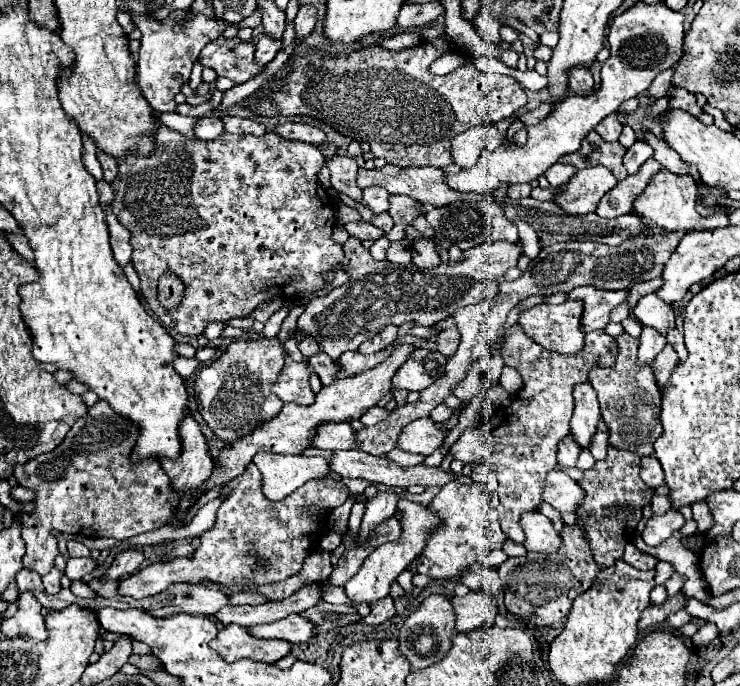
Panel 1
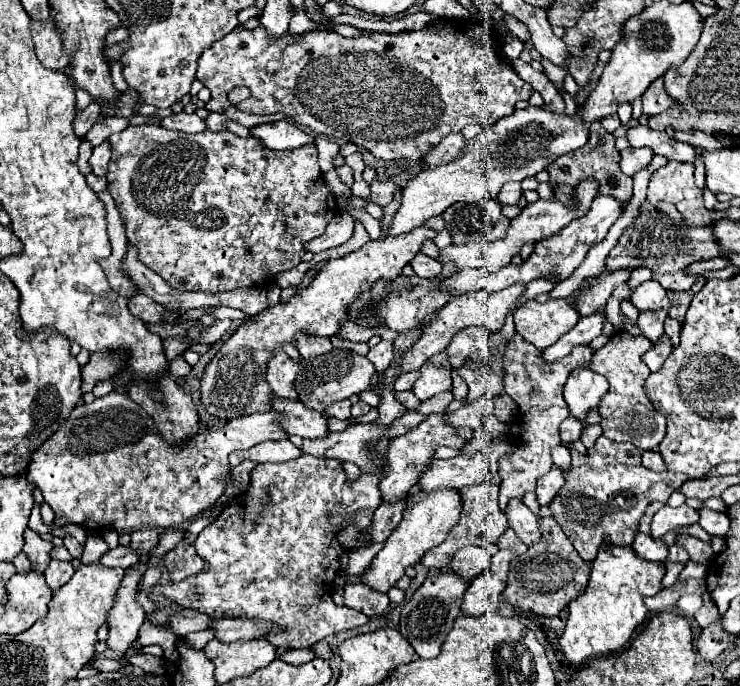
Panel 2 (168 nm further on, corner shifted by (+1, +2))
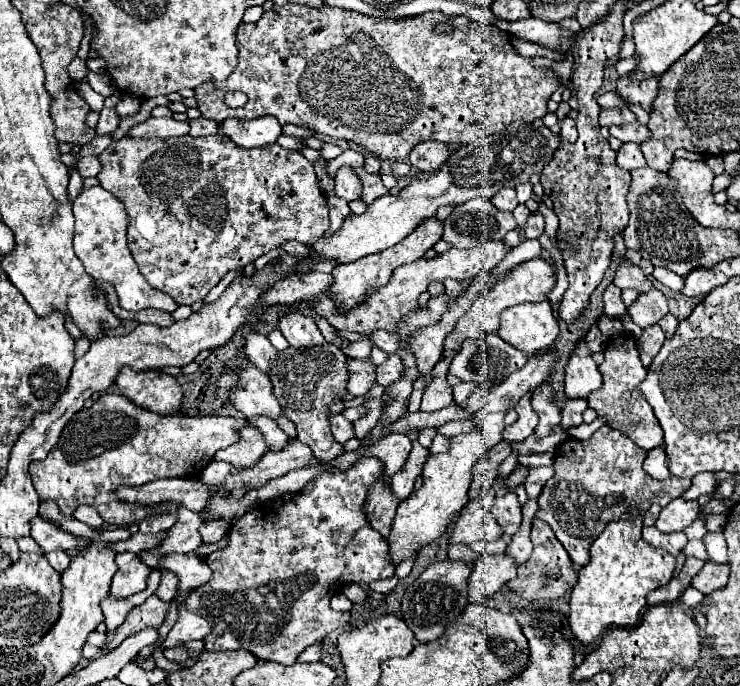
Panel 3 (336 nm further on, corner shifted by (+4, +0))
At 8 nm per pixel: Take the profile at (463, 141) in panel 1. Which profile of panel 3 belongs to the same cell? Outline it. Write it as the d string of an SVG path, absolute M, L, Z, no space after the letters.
M428 140L414 146L408 160L420 172L434 172L448 160L448 156L450 156L448 144L438 142L438 140Z

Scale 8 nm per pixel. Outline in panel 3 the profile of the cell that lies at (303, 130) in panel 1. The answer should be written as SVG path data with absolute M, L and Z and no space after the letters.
M272 116L256 118L256 120L224 120L220 126L220 134L228 136L236 144L242 144L244 148L258 148L266 146L278 140L282 134L280 122Z

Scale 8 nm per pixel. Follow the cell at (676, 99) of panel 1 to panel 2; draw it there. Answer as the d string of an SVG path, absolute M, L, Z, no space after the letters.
M655 80L649 88L647 88L647 94L643 94L643 114L647 116L655 116L655 114L661 114L665 110L669 110L671 106L675 106L675 100L665 92L663 88L663 80Z

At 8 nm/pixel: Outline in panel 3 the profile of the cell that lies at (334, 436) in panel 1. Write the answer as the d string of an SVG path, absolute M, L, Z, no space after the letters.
M250 362L240 364L238 386L230 392L230 402L246 416L268 416L272 420L282 418L282 406L272 392L272 382Z

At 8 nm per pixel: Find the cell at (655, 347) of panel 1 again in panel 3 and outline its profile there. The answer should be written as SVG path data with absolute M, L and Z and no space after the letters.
M660 290L640 294L638 300L628 308L628 314L640 328L656 324L664 314L668 314L668 302Z

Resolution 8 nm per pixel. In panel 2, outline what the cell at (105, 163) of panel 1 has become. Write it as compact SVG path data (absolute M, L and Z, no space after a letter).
M103 142L103 144L95 146L95 148L93 148L93 154L91 154L91 158L89 158L91 172L93 172L95 176L105 176L105 174L107 174L109 158L111 158L111 146L109 146L109 142Z

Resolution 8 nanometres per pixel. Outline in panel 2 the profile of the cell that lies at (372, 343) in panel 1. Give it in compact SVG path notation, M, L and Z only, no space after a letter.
M381 340L377 346L369 350L367 358L375 366L377 372L385 372L393 360L393 344L389 340Z

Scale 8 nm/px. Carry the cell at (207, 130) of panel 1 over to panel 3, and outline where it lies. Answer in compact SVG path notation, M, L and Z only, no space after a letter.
M148 118L146 122L134 126L128 136L134 138L170 138L170 136L184 136L188 134L190 124L188 120L174 120L174 118Z

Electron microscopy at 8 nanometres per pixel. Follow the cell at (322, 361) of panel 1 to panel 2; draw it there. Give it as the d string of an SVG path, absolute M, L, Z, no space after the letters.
M297 334L295 336L295 346L305 360L311 360L323 352L329 352L331 350L329 342L331 342L329 338L315 338L311 334Z

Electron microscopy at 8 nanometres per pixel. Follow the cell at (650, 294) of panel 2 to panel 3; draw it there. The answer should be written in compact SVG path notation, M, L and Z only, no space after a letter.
M622 262L620 266L618 266L618 270L616 270L616 276L614 276L614 284L618 286L618 288L634 288L634 290L638 290L640 294L644 294L644 292L650 292L654 286L652 286L652 282L644 276L644 272L638 268L638 266L634 266L634 264L626 264L626 262Z

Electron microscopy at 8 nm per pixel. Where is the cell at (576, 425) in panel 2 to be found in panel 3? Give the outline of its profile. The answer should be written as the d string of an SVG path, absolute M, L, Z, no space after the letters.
M564 400L564 402L568 402L568 404L562 404L560 428L566 432L566 430L582 424L582 412L588 408L588 404L586 404L586 400Z

